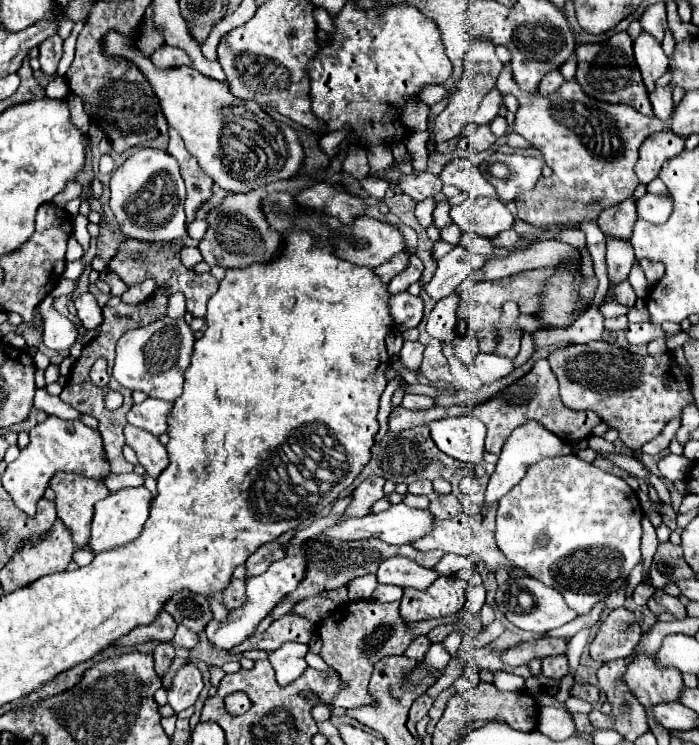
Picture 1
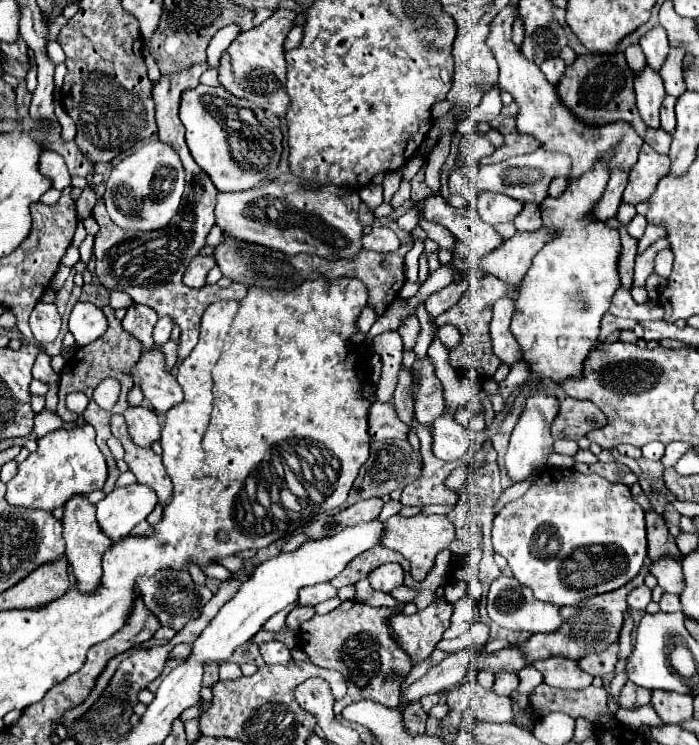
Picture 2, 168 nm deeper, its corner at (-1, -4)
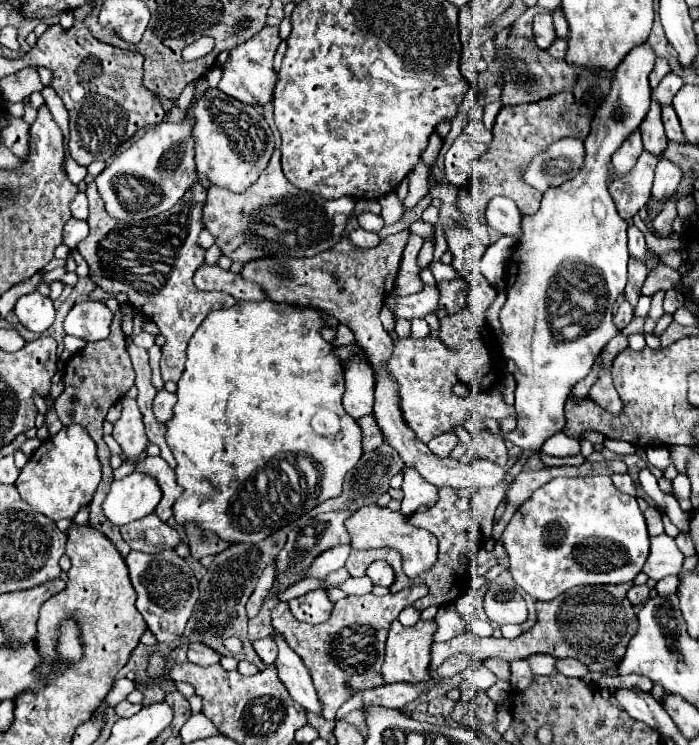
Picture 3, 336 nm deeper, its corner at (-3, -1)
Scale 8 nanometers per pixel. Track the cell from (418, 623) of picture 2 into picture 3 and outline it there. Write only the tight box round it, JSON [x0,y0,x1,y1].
[381,619,435,683]

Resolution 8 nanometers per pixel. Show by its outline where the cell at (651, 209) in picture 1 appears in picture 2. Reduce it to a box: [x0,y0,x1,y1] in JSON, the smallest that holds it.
[627,214,647,240]

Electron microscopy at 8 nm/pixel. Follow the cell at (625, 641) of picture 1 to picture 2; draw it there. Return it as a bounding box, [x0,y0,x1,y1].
[577,644,619,676]

